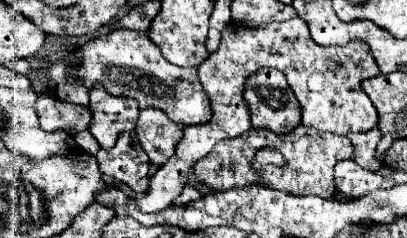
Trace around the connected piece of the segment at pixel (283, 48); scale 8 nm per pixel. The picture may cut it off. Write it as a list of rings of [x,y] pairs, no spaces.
[[[299,17],[283,23],[267,23],[263,27],[227,25],[221,33],[217,51],[211,53],[211,57],[197,69],[199,79],[209,95],[213,117],[203,125],[191,125],[183,129],[183,139],[179,141],[177,153],[157,169],[157,173],[151,177],[151,189],[137,201],[143,213],[167,209],[187,185],[189,169],[203,159],[215,147],[215,143],[243,135],[251,129],[247,103],[243,103],[243,87],[245,81],[263,67],[281,69],[303,107],[303,123],[319,133],[329,131],[335,135],[349,135],[377,127],[377,111],[361,89],[363,79],[381,75],[367,43],[353,41],[343,47],[317,45],[309,37],[307,23]]]

